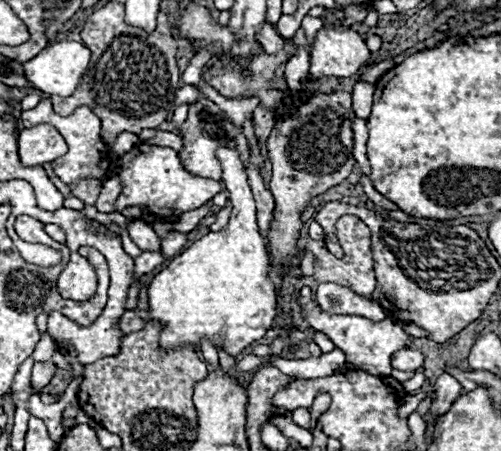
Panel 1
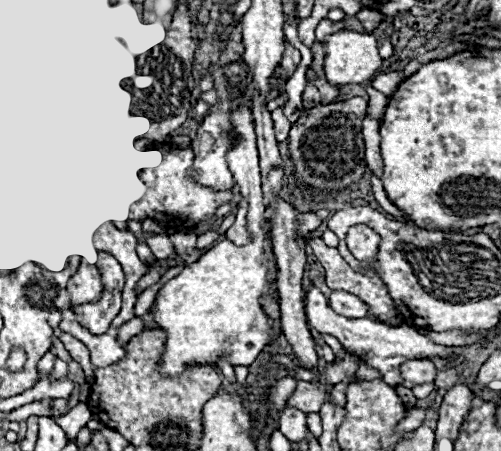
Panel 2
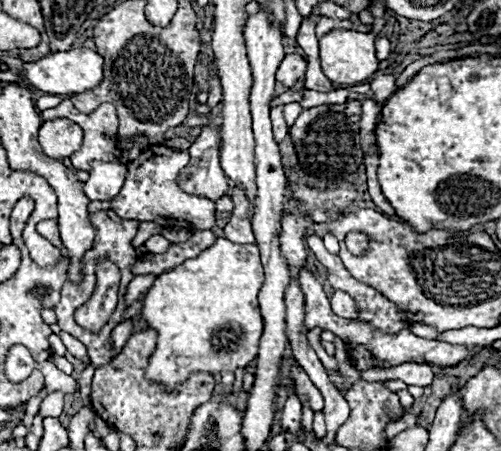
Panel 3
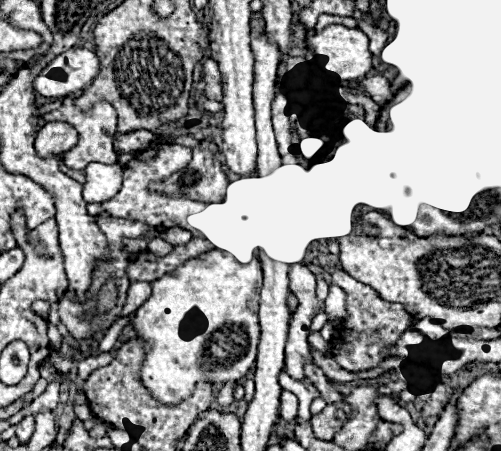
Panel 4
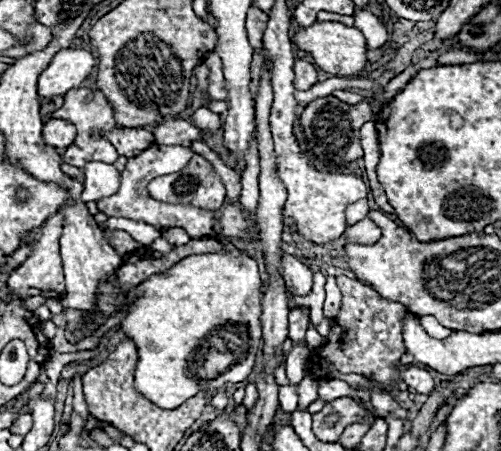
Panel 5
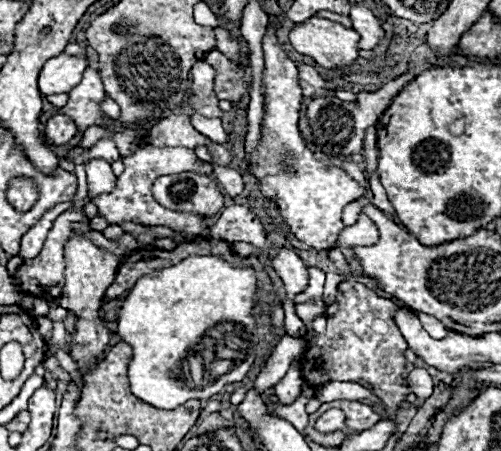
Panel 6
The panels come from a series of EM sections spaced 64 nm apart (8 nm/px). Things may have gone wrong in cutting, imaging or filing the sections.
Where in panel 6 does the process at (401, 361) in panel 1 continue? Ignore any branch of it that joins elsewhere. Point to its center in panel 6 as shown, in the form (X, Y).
(421, 383)

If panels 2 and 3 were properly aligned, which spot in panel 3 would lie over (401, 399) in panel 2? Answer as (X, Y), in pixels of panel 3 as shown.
(400, 399)

